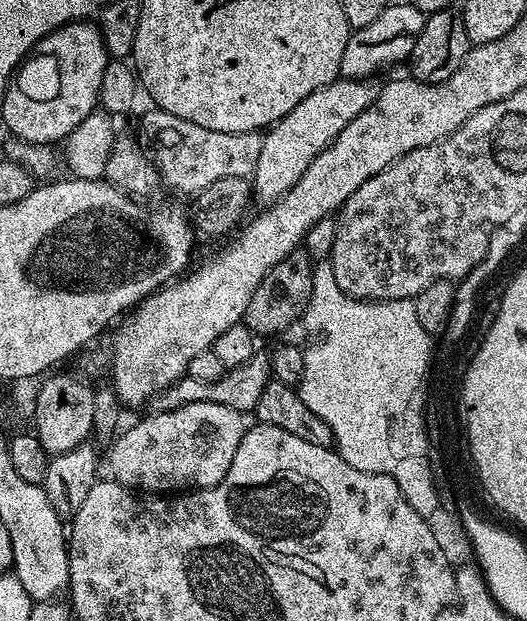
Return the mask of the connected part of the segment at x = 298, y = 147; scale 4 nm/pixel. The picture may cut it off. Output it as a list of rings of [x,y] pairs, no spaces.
[[[340,78],[313,90],[309,98],[297,102],[285,118],[271,125],[263,136],[261,154],[258,155],[253,175],[253,196],[260,205],[270,206],[287,193],[295,183],[309,170],[313,158],[321,154],[357,118],[376,98],[379,97],[380,85],[371,78]]]

